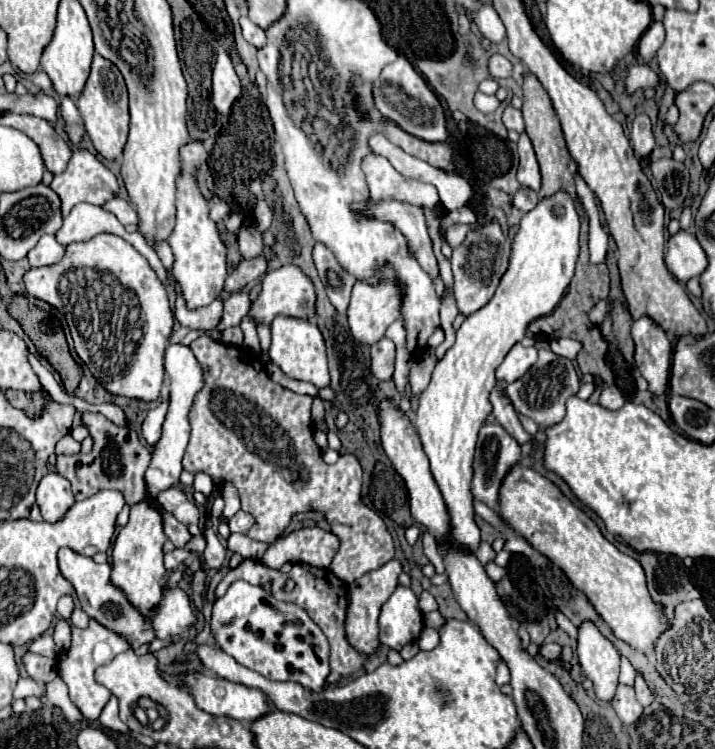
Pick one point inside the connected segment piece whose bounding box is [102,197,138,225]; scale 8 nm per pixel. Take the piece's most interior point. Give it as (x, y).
(122, 209)

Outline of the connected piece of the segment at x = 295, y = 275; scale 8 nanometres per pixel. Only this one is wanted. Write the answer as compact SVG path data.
M288 263L276 271L266 273L266 277L262 279L262 291L256 303L250 307L250 313L256 321L264 321L264 323L270 323L278 313L294 319L310 319L310 315L314 317L314 303L316 303L314 283L306 279L304 271L298 271L298 267Z

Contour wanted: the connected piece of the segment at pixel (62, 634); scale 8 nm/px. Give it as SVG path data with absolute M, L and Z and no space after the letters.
M58 619L56 621L56 627L54 627L54 641L60 649L66 649L68 643L70 643L70 625L68 621L64 619Z

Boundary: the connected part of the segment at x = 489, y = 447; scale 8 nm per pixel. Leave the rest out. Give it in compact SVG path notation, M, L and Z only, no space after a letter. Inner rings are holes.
M484 423L474 455L474 497L496 509L500 483L514 463L518 463L518 443L506 435L506 429L500 423Z

